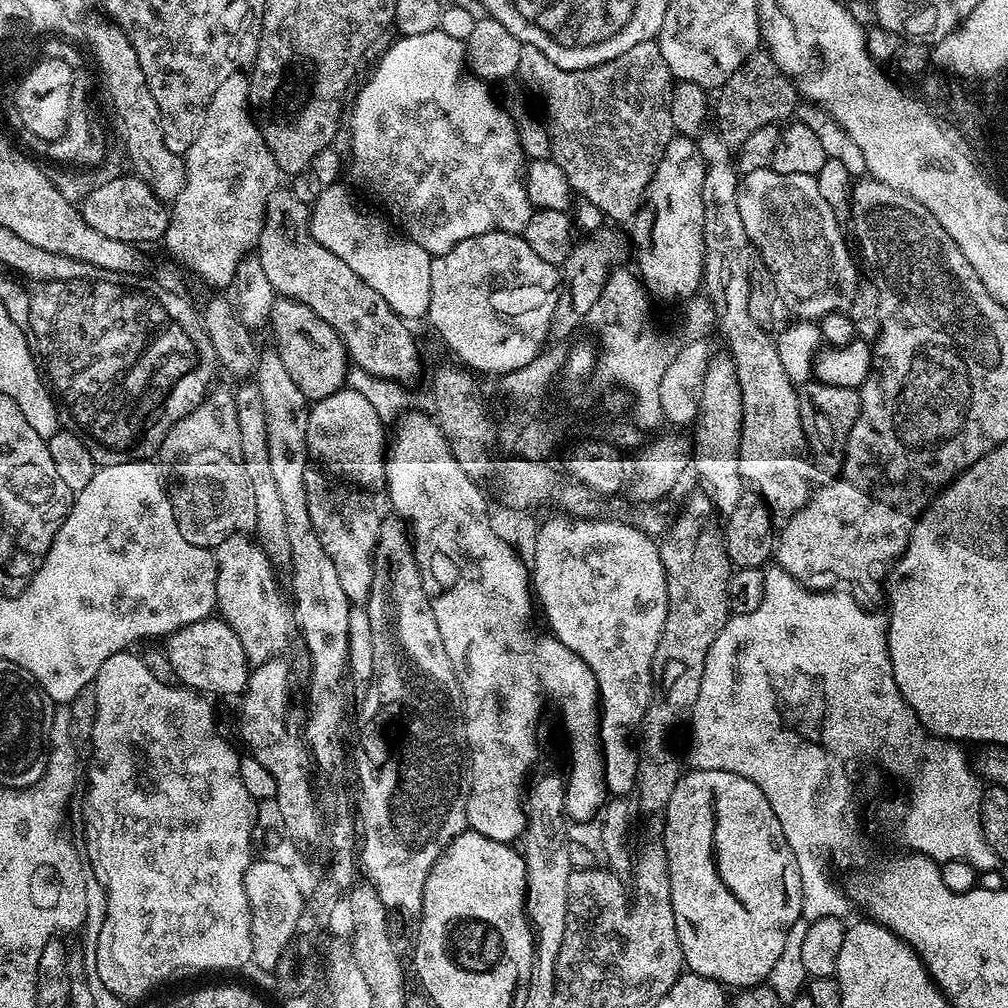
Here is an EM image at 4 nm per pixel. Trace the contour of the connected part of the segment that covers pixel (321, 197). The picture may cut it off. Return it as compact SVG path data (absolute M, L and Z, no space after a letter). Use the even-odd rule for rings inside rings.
M332 184L315 197L316 205L313 203L310 208L312 237L326 250L338 254L366 286L382 294L397 316L408 322L423 321L430 306L430 266L434 258L413 240L395 236L378 217L363 212L342 185Z

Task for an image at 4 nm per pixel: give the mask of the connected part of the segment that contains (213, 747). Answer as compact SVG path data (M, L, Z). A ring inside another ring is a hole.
M125 650L116 652L98 670L94 681L96 688L96 757L92 760L92 769L88 772L88 805L84 808L84 820L88 823L88 852L92 855L92 864L96 867L96 876L100 879L100 884L104 887L104 892L108 895L108 909L104 912L104 925L100 928L100 937L96 940L96 964L95 971L100 973L113 993L117 992L120 996L125 996L128 1000L136 1000L139 996L147 994L151 988L159 986L163 980L171 978L175 972L184 972L187 968L240 968L244 963L252 960L252 915L248 909L248 899L246 898L246 870L252 864L254 853L252 853L252 831L257 831L257 801L248 793L248 788L244 785L244 780L240 777L240 760L236 757L236 752L220 737L220 732L216 729L216 720L212 717L212 708L207 704L203 695L197 694L193 689L177 686L173 684L163 684L158 682L154 675L144 664L139 655L131 656L131 651Z

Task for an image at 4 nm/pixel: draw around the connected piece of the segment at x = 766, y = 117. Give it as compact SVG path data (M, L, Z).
M767 54L749 55L742 62L742 66L734 70L734 74L724 83L724 87L719 89L718 96L720 101L717 104L715 101L714 104L714 120L716 116L714 128L720 133L724 143L733 150L740 149L746 142L746 138L754 134L754 130L771 124L779 125L780 120L787 121L789 119L787 116L792 111L793 115L798 108L796 85Z

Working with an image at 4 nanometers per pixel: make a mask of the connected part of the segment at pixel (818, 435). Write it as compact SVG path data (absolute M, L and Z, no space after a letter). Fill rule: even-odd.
M808 382L799 389L800 421L804 427L807 447L816 455L814 464L829 474L839 473L844 464L844 451L848 435L860 413L860 394L857 389L846 386L830 386L819 382Z

